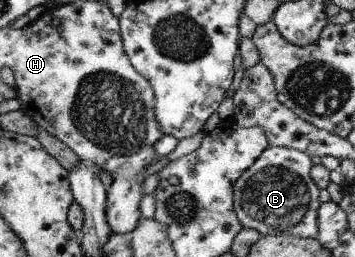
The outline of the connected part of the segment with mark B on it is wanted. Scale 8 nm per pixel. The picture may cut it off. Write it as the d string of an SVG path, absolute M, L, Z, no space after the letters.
M269 146L234 183L234 210L244 228L255 228L261 236L295 234L315 239L318 234L319 187L311 179L311 156L283 146Z

